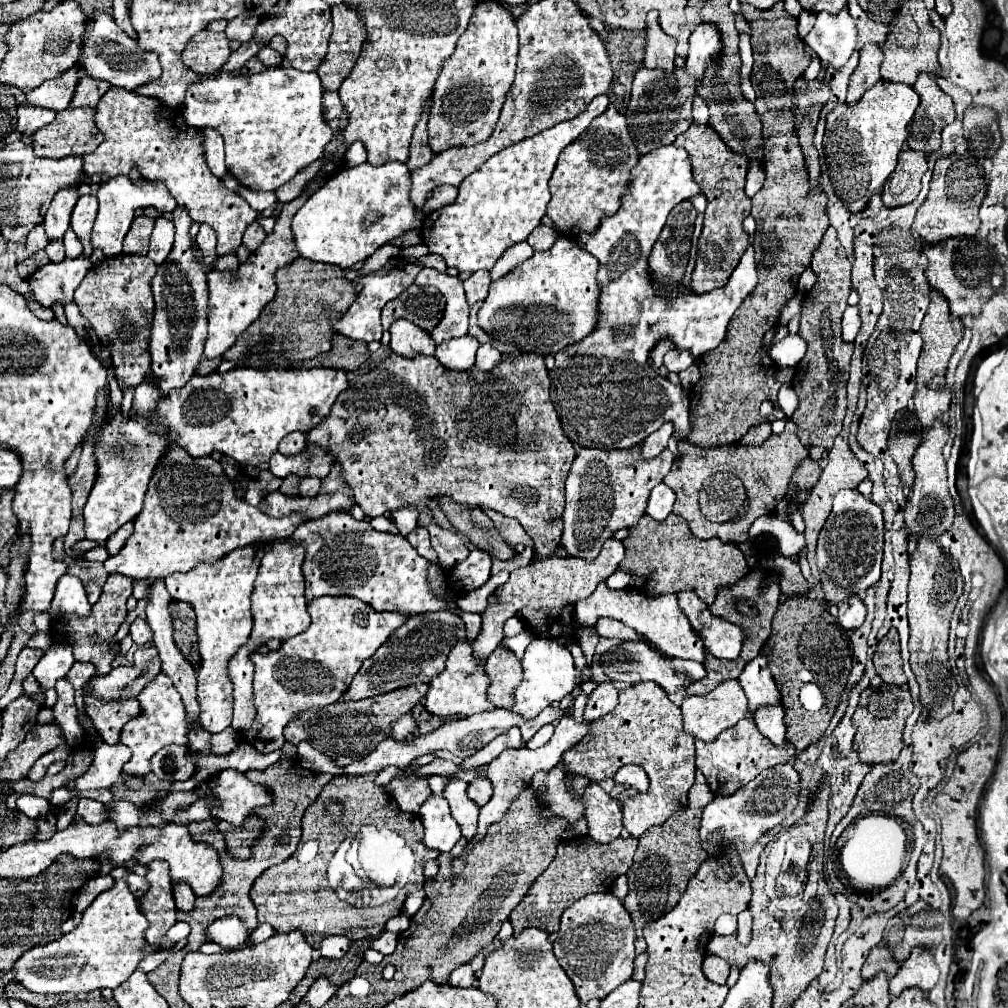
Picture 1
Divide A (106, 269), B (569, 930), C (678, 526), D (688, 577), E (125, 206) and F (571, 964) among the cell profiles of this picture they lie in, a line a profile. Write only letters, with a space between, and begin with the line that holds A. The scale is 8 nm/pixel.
A
B F
C D
E

